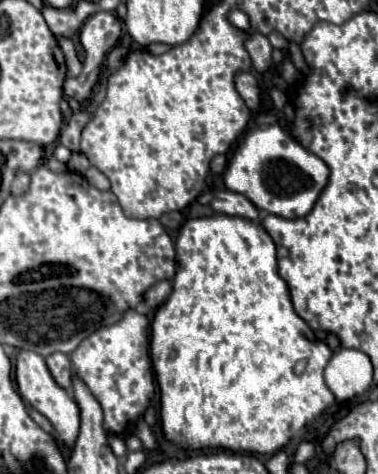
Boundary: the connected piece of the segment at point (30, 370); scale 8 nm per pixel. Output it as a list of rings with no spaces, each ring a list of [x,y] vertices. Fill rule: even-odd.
[[[20,351],[16,359],[16,385],[26,403],[30,403],[34,409],[38,409],[54,427],[54,435],[58,441],[62,441],[66,447],[72,447],[76,437],[78,437],[78,427],[80,427],[80,409],[76,401],[56,385],[52,379],[44,359],[32,351]]]

